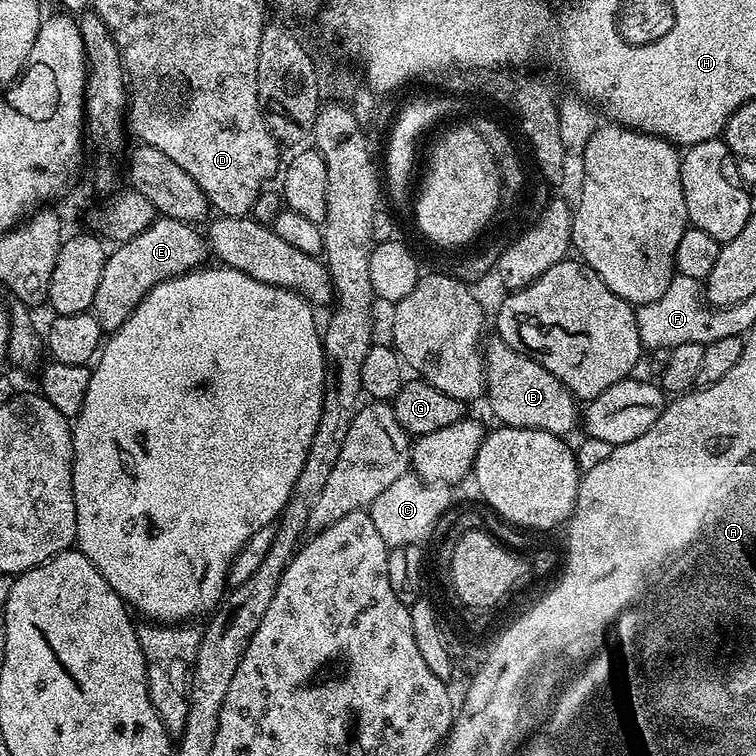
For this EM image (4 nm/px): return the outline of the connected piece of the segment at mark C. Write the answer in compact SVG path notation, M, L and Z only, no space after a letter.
M415 474L398 478L389 488L382 490L378 498L370 505L370 515L378 534L382 534L382 542L388 544L389 549L411 544L423 545L435 528L435 523L452 504L452 496L447 487L442 484L429 484Z

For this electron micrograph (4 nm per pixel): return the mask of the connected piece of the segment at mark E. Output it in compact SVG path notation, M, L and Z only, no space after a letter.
M160 216L142 234L130 238L124 244L113 247L107 253L102 278L98 281L98 291L94 293L91 306L92 315L98 318L100 327L111 334L119 330L129 314L136 309L138 302L162 281L184 272L195 272L209 259L210 249L207 239L195 232L193 225L186 220L175 220L169 216Z

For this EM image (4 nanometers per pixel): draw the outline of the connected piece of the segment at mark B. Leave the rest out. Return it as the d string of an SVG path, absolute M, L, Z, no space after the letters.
M497 336L487 339L483 358L486 369L486 398L489 398L490 408L503 427L542 429L558 437L569 435L568 432L575 424L577 427L580 410L576 398L544 366L510 348Z

